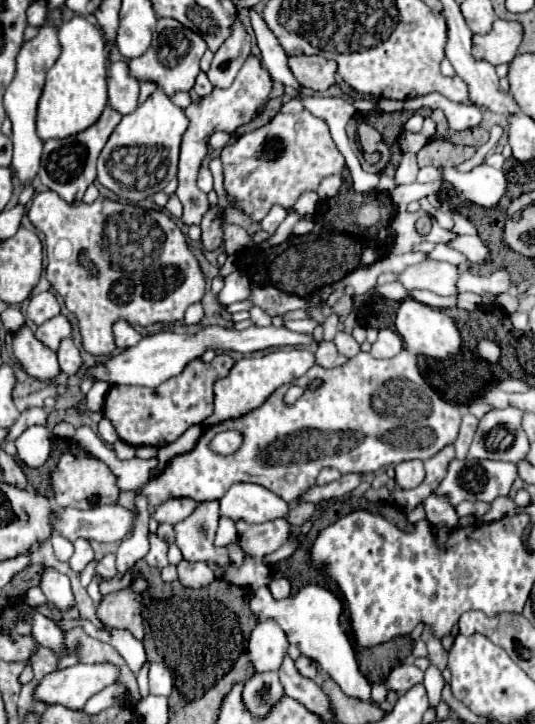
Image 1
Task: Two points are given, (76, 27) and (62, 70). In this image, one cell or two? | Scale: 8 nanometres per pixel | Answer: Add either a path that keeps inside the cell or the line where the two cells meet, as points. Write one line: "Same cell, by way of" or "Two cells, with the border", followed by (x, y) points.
Same cell, by way of (65, 71)

